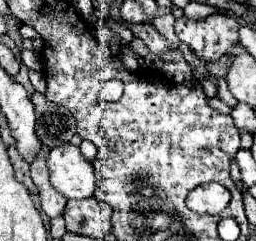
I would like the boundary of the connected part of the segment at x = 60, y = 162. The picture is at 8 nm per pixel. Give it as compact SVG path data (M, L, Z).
M66 142L66 144L50 150L48 168L50 168L52 186L60 194L64 194L66 198L88 198L88 196L92 196L92 192L94 192L94 164L82 156L78 146Z

